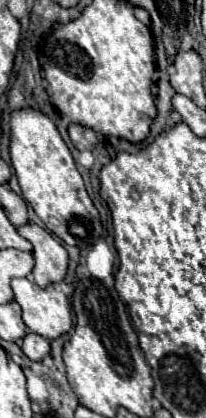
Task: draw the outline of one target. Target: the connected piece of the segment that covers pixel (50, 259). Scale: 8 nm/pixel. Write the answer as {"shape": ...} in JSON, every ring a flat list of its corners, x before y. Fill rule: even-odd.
{"shape":[[28,223,26,227,18,227,18,233,34,245,34,281,38,287,48,287,50,283,58,283,66,277,68,271,68,253,54,239,54,235,36,223]]}

